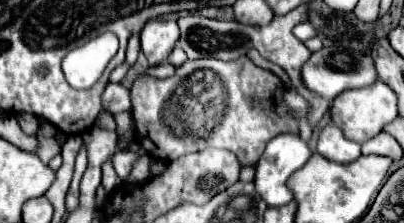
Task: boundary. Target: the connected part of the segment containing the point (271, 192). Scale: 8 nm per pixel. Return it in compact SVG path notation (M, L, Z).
M277 135L267 143L261 159L255 165L255 181L253 181L257 195L263 197L263 201L267 201L267 207L283 207L293 199L285 183L291 173L295 173L309 161L309 157L311 157L311 151L299 135Z

